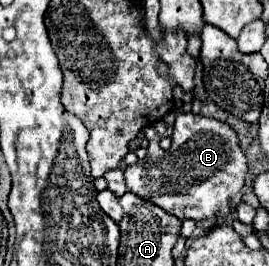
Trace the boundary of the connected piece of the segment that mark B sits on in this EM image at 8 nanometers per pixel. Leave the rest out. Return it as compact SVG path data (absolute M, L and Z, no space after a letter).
M176 107L174 127L184 131L176 131L176 137L172 135L172 147L168 151L160 149L158 141L152 141L148 145L148 155L136 165L130 165L124 169L128 191L158 205L166 213L172 213L180 221L184 219L204 221L208 217L228 217L232 213L232 197L244 189L244 181L248 175L248 159L240 147L238 133L230 125L218 119L184 113L180 107Z

